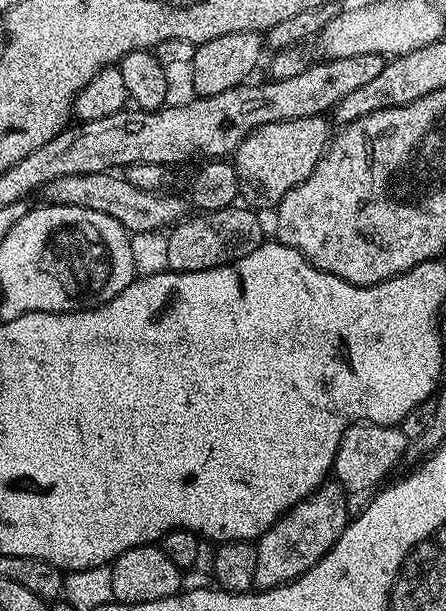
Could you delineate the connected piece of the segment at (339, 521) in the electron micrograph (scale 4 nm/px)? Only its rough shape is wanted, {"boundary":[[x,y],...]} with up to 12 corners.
{"boundary":[[327,481],[256,540],[254,587],[291,583],[346,527]]}

